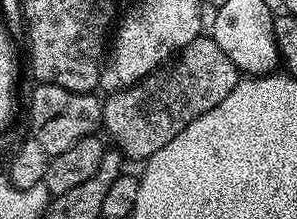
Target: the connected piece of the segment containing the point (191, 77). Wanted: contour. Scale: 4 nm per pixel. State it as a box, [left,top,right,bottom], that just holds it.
[103,34,241,161]

